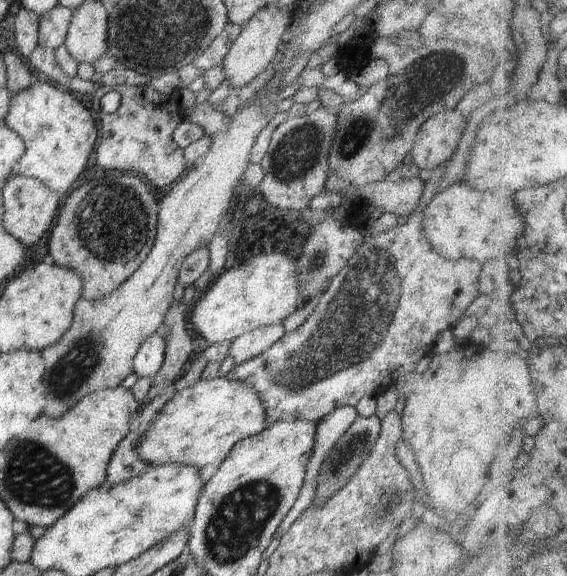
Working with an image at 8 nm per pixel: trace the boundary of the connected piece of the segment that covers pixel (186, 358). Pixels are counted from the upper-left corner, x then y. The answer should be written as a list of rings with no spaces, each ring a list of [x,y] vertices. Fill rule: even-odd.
[[[184,300],[181,303],[171,303],[165,321],[163,321],[163,324],[169,328],[169,335],[165,339],[167,345],[165,361],[159,373],[151,378],[147,402],[157,399],[164,387],[174,385],[192,361],[193,341],[185,328],[185,313],[187,313],[187,305]]]

